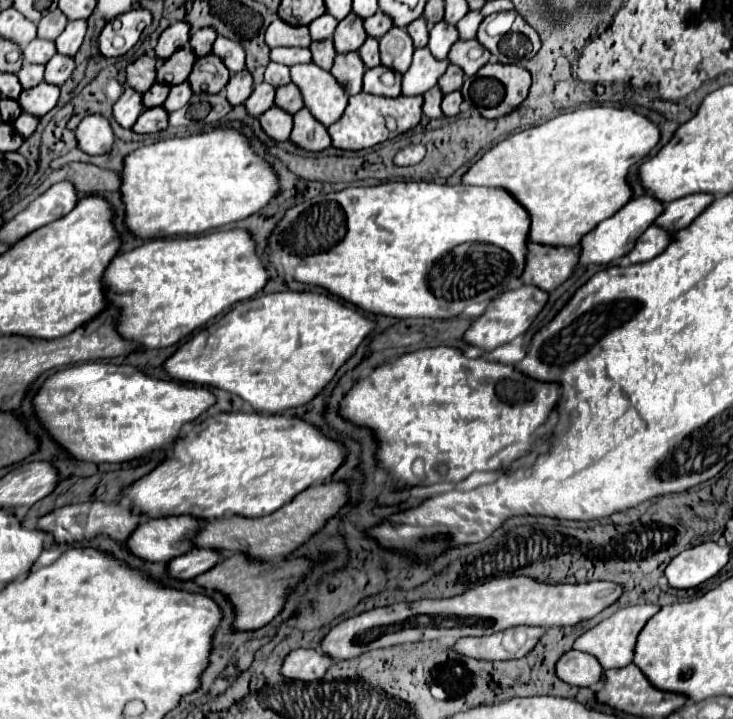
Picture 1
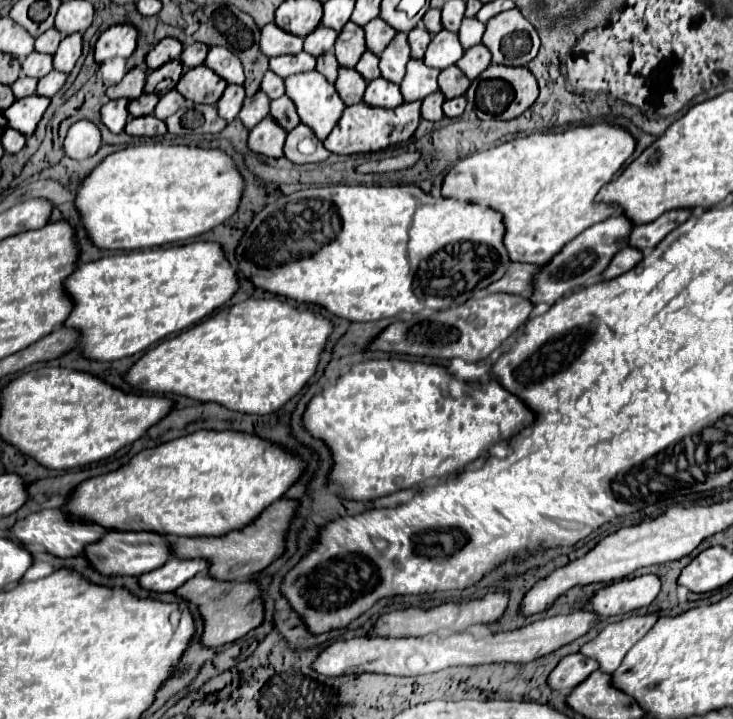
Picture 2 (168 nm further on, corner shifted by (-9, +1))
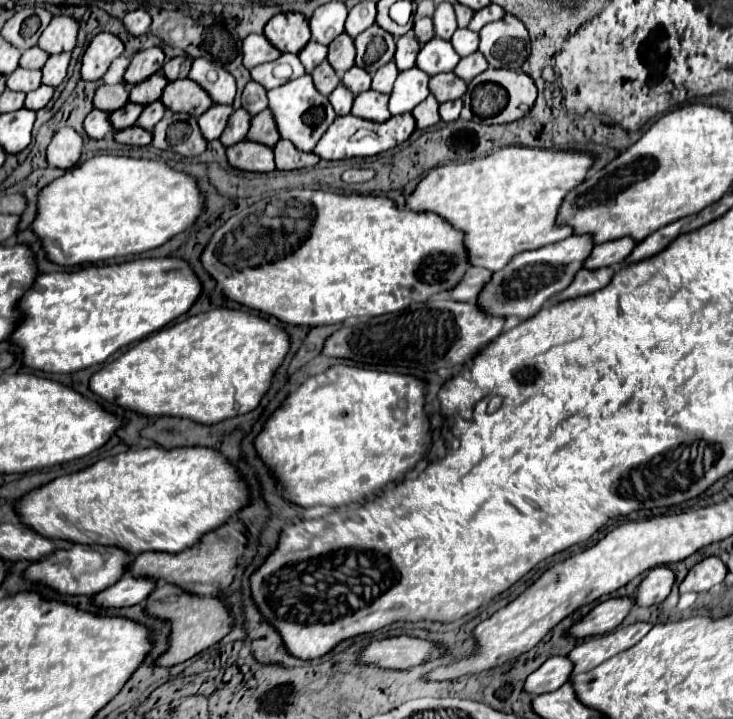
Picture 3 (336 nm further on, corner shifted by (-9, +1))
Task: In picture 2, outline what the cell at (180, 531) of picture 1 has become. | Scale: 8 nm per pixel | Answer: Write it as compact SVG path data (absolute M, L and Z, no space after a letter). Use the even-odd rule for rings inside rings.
M109 531L103 539L85 549L93 567L105 575L143 575L163 563L169 555L169 539L155 531Z

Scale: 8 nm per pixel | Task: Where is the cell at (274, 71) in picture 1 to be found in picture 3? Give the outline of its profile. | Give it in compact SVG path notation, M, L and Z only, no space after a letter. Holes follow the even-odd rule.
M249 81L243 89L243 95L241 95L241 107L253 117L257 115L259 111L263 111L267 107L267 97L265 97L265 89L255 83L255 81Z

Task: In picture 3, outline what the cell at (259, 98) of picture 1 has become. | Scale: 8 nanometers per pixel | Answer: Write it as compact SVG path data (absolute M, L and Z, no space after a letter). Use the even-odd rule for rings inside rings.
M245 109L233 111L233 113L229 115L229 121L227 121L227 127L225 127L223 135L219 137L221 143L223 143L225 147L231 147L231 145L243 141L245 135L247 135L247 131L249 131L249 123L251 123L251 117L247 115Z

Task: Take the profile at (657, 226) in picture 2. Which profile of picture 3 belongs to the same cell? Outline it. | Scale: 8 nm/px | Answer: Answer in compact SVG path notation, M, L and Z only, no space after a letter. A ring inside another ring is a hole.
M617 239L607 241L603 245L595 245L589 259L585 259L585 269L597 269L597 267L613 267L619 265L635 247L637 243L633 239Z

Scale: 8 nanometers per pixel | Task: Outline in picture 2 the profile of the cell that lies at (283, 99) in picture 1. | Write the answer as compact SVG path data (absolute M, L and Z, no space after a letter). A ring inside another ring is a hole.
M283 95L281 99L273 99L269 113L271 113L271 115L277 119L277 123L279 123L283 129L287 129L287 131L291 131L293 127L299 125L297 109L293 107L293 101L289 101L287 95Z

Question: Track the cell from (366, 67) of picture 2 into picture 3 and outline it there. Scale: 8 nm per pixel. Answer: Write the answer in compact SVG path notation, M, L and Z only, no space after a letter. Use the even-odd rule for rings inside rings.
M351 67L349 71L345 71L341 83L349 91L353 91L353 95L359 95L359 93L363 93L363 91L367 91L371 87L371 75L365 69Z

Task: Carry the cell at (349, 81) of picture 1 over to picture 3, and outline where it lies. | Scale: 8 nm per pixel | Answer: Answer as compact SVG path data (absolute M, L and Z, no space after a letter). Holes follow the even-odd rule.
M339 85L331 95L329 95L329 103L333 105L337 115L349 115L351 113L351 105L353 105L353 93L349 89L345 89L343 85Z

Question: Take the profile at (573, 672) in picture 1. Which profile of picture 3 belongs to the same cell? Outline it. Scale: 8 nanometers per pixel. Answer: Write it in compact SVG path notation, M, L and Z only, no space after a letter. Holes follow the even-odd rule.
M551 657L525 679L523 689L531 697L557 691L563 683L567 683L571 671L573 671L573 663L569 663L569 659Z

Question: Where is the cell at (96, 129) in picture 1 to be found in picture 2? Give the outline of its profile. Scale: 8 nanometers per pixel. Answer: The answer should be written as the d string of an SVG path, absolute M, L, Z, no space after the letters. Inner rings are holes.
M77 121L65 137L65 153L71 159L93 157L101 147L101 131L95 123Z

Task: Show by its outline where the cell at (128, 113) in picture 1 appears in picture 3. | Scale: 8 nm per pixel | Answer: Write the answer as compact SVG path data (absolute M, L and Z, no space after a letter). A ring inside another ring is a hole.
M93 109L87 117L85 117L85 131L91 139L103 139L109 131L113 131L111 123L109 123L109 113Z

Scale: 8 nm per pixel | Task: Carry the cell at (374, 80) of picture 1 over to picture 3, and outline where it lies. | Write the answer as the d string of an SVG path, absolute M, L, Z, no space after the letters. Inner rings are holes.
M369 89L369 91L355 97L351 115L383 123L385 119L391 117L391 113L387 109L387 101L389 101L389 95L383 95L383 93L377 93L377 91Z

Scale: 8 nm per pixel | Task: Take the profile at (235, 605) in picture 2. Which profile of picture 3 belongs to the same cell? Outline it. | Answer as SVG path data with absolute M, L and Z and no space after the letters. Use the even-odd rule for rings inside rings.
M159 583L151 595L147 597L145 613L151 617L159 617L169 623L171 633L169 633L169 649L155 659L155 665L159 667L171 667L177 663L183 663L197 655L199 651L215 645L219 639L223 639L231 631L231 615L225 609L225 605L217 597L195 597L179 591L171 583Z

